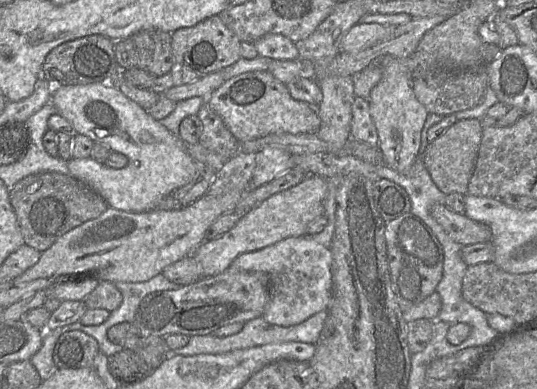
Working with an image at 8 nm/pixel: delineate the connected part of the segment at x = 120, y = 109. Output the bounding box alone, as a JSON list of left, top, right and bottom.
[51,81,200,212]

